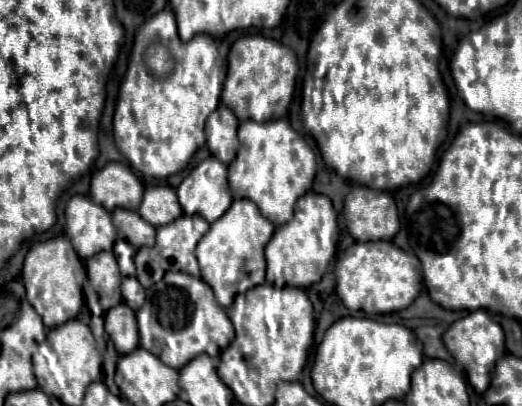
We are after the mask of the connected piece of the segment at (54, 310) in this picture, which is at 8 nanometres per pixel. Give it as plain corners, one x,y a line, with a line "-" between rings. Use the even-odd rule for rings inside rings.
53,237
43,243
35,243
23,263
21,279
27,289
27,301
33,305
33,309
41,315
45,327
57,327
67,323
69,319
75,319
81,305
83,305
83,291
75,281
75,273
71,267
71,261
67,257
69,241
67,237

